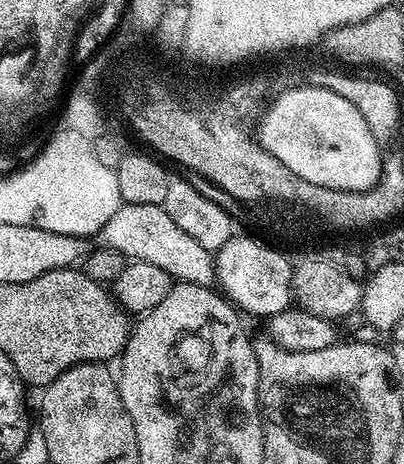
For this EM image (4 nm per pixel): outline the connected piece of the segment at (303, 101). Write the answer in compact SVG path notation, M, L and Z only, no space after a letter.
M299 86L293 90L283 91L269 103L260 117L255 138L267 153L275 156L275 160L279 160L279 164L285 164L295 172L296 176L311 184L341 189L343 192L362 193L364 190L371 189L380 180L382 147L367 128L367 120L363 120L363 112L359 112L359 108L351 104L351 100L343 100L343 96L327 88Z

